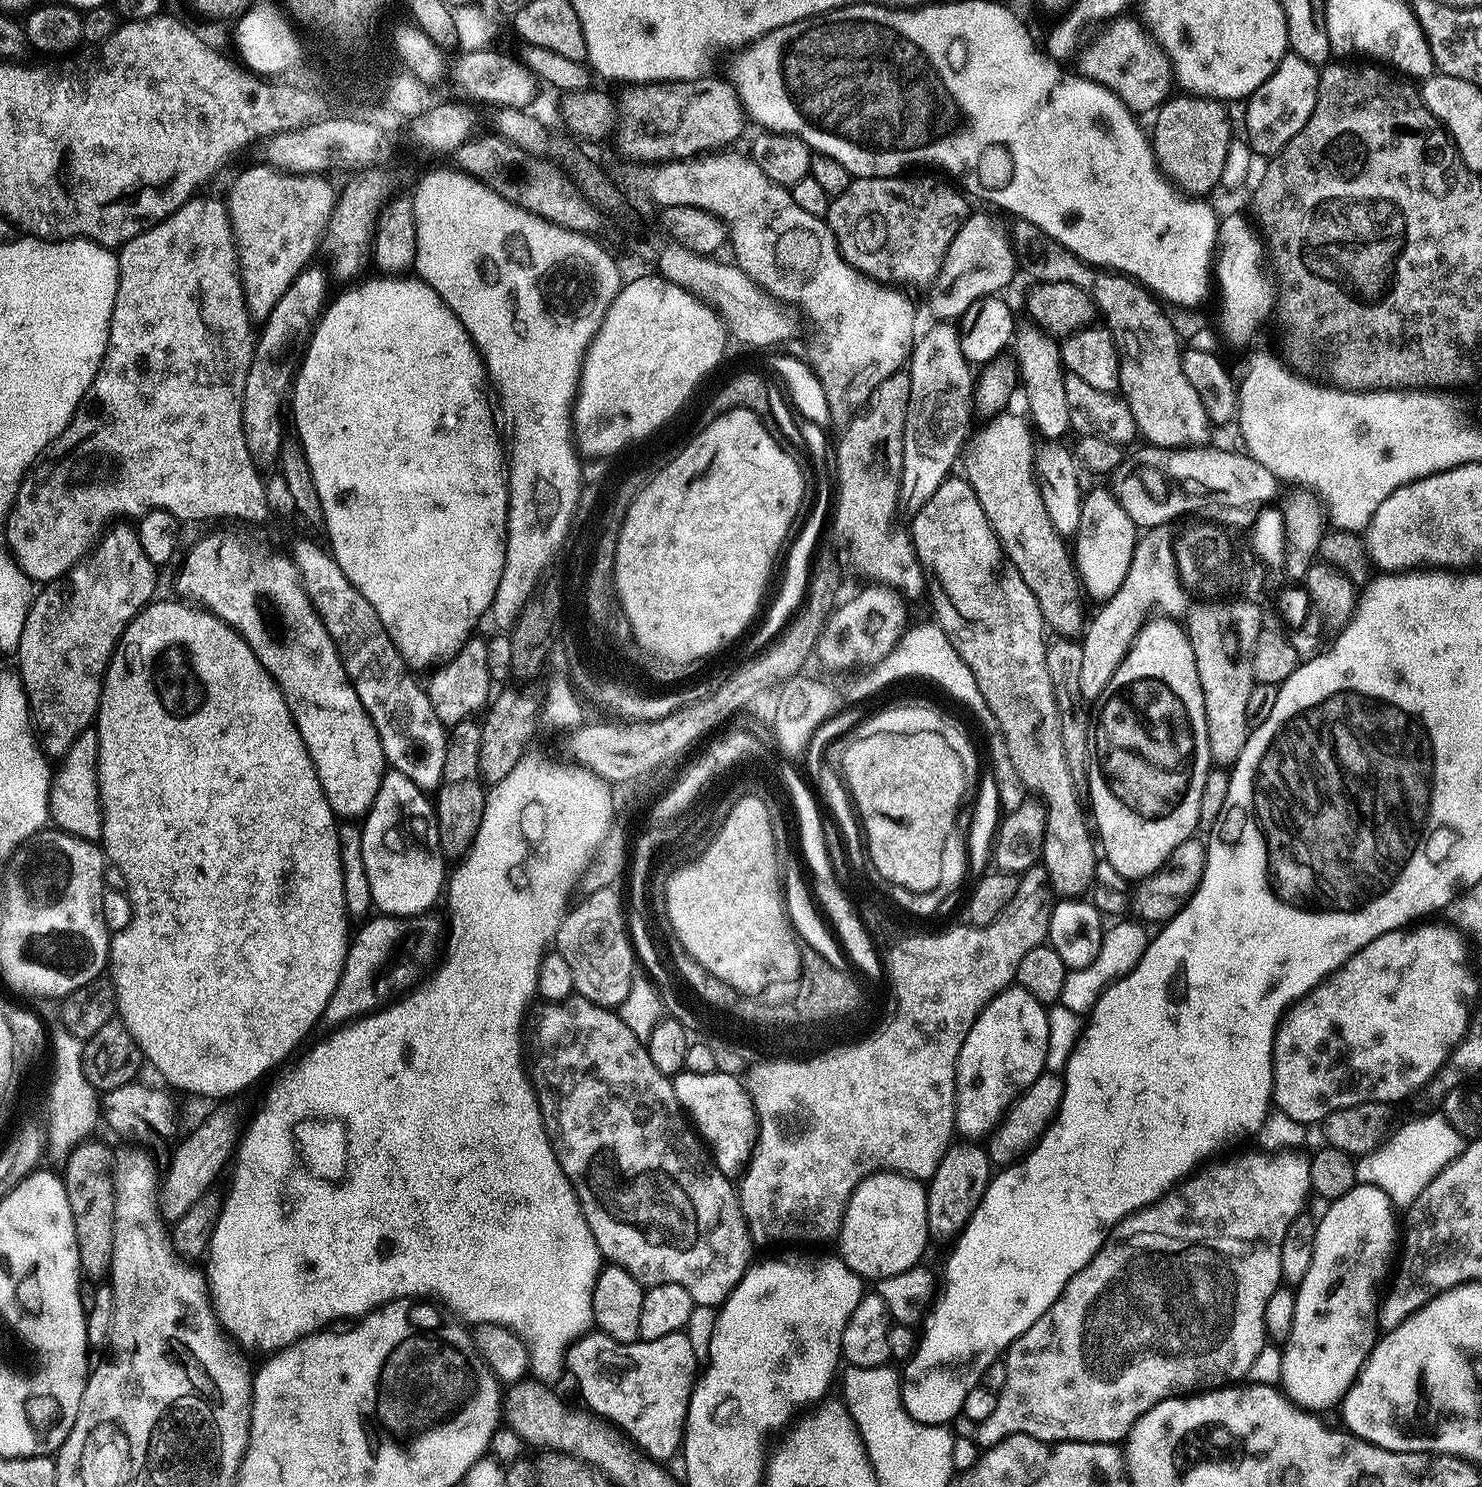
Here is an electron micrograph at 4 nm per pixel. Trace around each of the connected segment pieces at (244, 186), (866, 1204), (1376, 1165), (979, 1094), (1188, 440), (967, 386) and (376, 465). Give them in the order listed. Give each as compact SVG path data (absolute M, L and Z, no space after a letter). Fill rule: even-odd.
M271 166L263 167L238 173L226 195L244 305L256 322L267 319L296 276L309 267L308 259L317 255L338 197L337 189L332 189L323 175L293 176Z
M874 1172L856 1187L848 1198L844 1208L844 1217L840 1219L838 1255L841 1260L865 1281L879 1282L894 1274L917 1267L930 1245L927 1226L927 1187L921 1181L901 1172Z
M1443 1114L1422 1116L1404 1125L1390 1140L1385 1139L1356 1160L1356 1179L1361 1184L1378 1186L1392 1200L1393 1205L1407 1206L1434 1182L1443 1168L1461 1156L1466 1147L1461 1136Z
M1009 986L995 996L978 1014L956 1067L956 1132L964 1138L995 1133L1006 1113L1039 1076L1045 1075L1046 1046L1048 1045L1048 1008L1040 1004L1025 988Z
M1102 272L1098 275L1098 294L1096 293L1097 307L1103 312L1110 308L1110 304L1130 304L1132 312L1130 316L1136 320L1160 320L1164 326L1164 376L1162 372L1150 372L1152 366L1148 360L1148 354L1142 358L1138 370L1132 370L1132 380L1136 380L1138 386L1128 386L1124 398L1128 401L1132 417L1135 418L1137 429L1142 436L1146 436L1151 445L1161 448L1178 448L1200 446L1205 443L1205 436L1210 421L1203 402L1198 392L1188 382L1183 370L1182 345L1178 342L1175 325L1172 323L1169 313L1162 309L1163 305L1143 285L1133 282L1123 274L1111 274ZM1110 284L1114 284L1118 290L1118 298L1110 294Z
M942 322L934 324L934 327L928 329L925 333L917 339L916 344L913 345L913 350L908 363L908 373L911 378L910 382L910 402L908 403L908 410L906 414L906 422L904 423L904 444L903 444L903 468L900 475L899 482L899 502L897 504L897 511L906 518L911 518L924 507L924 505L933 497L934 491L938 490L938 486L942 484L951 475L951 468L955 464L958 454L962 448L962 444L968 434L970 428L970 418L974 416L974 389L975 377L974 370L971 364L968 363L967 358L962 354L961 340L959 327L952 322Z
M364 278L364 279L361 279L361 280L360 280L360 281L359 281L359 283L357 283L357 284L356 284L356 285L355 285L355 286L352 286L352 287L349 287L349 288L348 288L348 289L350 289L350 290L348 290L348 291L346 291L346 292L345 292L345 293L344 293L344 294L343 294L343 295L342 295L342 296L341 296L341 297L340 297L340 298L339 298L339 299L338 299L338 300L337 300L337 301L336 301L336 302L335 302L335 303L334 303L334 304L333 304L333 305L332 305L332 306L331 306L331 304L330 304L330 305L329 305L329 306L328 306L328 307L327 307L327 308L326 308L326 309L325 309L325 310L324 310L324 311L323 311L323 314L322 314L322 317L321 317L321 318L320 318L320 319L319 319L319 322L320 322L320 321L321 321L321 322L320 322L320 325L318 325L318 326L317 326L317 328L316 328L316 329L314 329L314 328L315 328L315 327L313 327L313 328L312 328L312 329L311 329L311 332L310 332L310 335L311 335L311 334L312 334L312 341L310 341L310 342L309 342L309 344L308 344L308 349L306 349L306 350L305 350L305 352L304 352L304 349L303 349L303 352L302 352L302 358L303 358L303 354L304 354L304 361L302 361L302 359L301 359L301 360L300 360L300 361L299 361L299 364L298 364L298 371L297 371L297 372L296 372L296 373L295 373L295 376L294 376L294 383L293 383L293 384L292 384L292 385L291 385L291 388L290 388L290 400L291 400L291 396L292 396L292 420L293 420L293 422L294 422L294 423L296 423L296 432L294 432L294 436L295 436L295 439L297 439L297 440L299 440L299 441L300 441L300 445L301 445L301 446L302 446L302 450L303 450L303 451L304 451L304 453L305 453L305 454L306 454L306 462L307 462L307 463L308 463L308 464L309 464L309 466L311 466L311 468L312 468L312 477L313 477L313 478L314 478L314 490L315 490L315 491L316 491L316 493L317 493L317 494L318 494L318 502L319 502L319 503L320 503L320 509L321 509L321 510L322 510L322 514L323 514L323 515L324 515L324 529L323 529L323 531L324 531L324 532L325 532L325 533L326 533L326 537L327 537L327 536L328 536L328 544L329 544L329 545L328 545L328 544L327 544L327 547L328 547L328 548L329 548L329 549L330 549L330 555L331 555L331 557L332 557L332 559L333 559L333 560L335 560L335 561L336 561L336 564L337 564L337 566L338 566L338 567L339 567L339 568L340 568L340 569L341 569L341 570L342 570L342 574L346 574L346 578L350 578L350 582L351 582L351 583L352 583L352 585L353 585L353 586L354 586L354 590L358 590L358 594L362 594L362 598L366 598L366 602L370 602L370 606L374 606L374 614L378 614L378 618L379 618L379 619L380 619L380 621L381 621L381 622L382 622L382 626L383 626L383 627L384 627L384 629L385 629L385 630L386 630L386 634L390 634L390 638L391 638L391 639L392 639L392 641L393 641L393 642L394 642L394 646L395 646L395 647L396 647L396 649L397 649L397 650L398 650L398 654L399 654L399 655L400 655L400 657L401 657L401 658L402 658L402 659L403 659L403 660L404 660L404 663L405 663L405 664L407 664L407 665L408 665L408 667L409 667L409 669L412 669L412 670L417 670L417 669L416 669L416 668L428 668L428 667L430 667L430 666L431 666L431 664L434 664L434 665L433 665L433 666L443 666L443 665L445 665L445 664L447 664L447 663L448 663L448 661L450 661L450 660L452 660L452 659L453 659L453 658L455 658L455 657L456 657L456 655L457 655L457 654L458 654L458 650L462 650L462 646L463 646L463 645L464 645L464 643L466 643L466 642L467 642L467 641L468 641L468 640L471 640L471 639L473 639L473 636L474 636L474 633L475 633L475 632L472 632L472 631L474 631L474 630L475 630L475 628L476 628L476 623L478 623L478 622L479 622L479 620L480 620L480 619L482 619L482 618L483 618L483 616L484 616L484 615L486 615L486 614L487 614L487 615L489 615L489 612L490 612L490 609L491 609L491 606L492 606L492 604L493 604L493 602L494 602L494 596L495 596L495 591L496 591L496 589L498 589L498 587L499 587L499 586L501 586L501 585L502 585L502 568L503 568L503 563L504 563L504 561L505 561L505 560L506 560L506 538L507 538L507 537L508 537L508 510L509 510L509 506L508 506L508 478L507 478L507 475L506 475L506 456L505 456L505 453L504 453L504 452L503 452L503 451L501 451L501 452L496 452L496 451L498 451L498 450L499 450L499 448L500 448L500 436L499 436L499 434L498 434L498 433L496 433L496 424L495 424L495 422L494 422L494 421L492 421L492 420L488 420L488 419L490 419L490 418L491 418L491 416L492 416L492 408L493 408L493 412L494 412L494 404L493 404L493 401L492 401L492 404L491 404L491 402L490 402L490 401L488 401L488 400L487 400L487 398L486 398L486 397L484 397L484 382L485 382L485 384L486 384L486 369L485 369L485 366L484 366L484 361L483 361L483 359L481 359L481 357L480 357L480 356L479 356L479 355L477 355L477 351L476 351L476 344L475 344L475 342L474 342L474 341L473 341L473 340L472 340L472 339L471 339L471 338L470 338L470 334L469 334L469 333L468 333L468 332L467 332L467 331L466 331L466 329L464 329L464 327L462 327L462 326L461 326L461 324L457 324L457 322L456 322L456 315L455 315L455 314L454 314L454 312L453 312L453 311L452 311L452 310L450 310L450 306L446 306L446 302L445 302L445 301L444 301L444 300L443 300L443 299L442 299L442 298L441 298L441 296L440 296L440 295L438 295L438 294L437 294L437 292L435 292L435 290L433 290L433 288L431 288L431 286L429 286L429 284L428 284L428 283L426 283L426 281L424 281L424 280L421 280L421 279L419 279L419 278L411 278L411 279L412 279L412 280L406 280L406 279L408 279L408 278L377 278L377 279L378 279L378 280L366 280L366 279L367 279L367 278Z

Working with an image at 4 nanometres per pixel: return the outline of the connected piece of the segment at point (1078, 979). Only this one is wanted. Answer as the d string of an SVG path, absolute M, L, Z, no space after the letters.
M1128 920L1115 921L1114 926L1109 925L1105 929L1098 956L1094 958L1094 962L1090 966L1071 969L1068 972L1066 982L1063 983L1059 1003L1066 1006L1068 1010L1074 1011L1076 1015L1089 1015L1109 984L1113 984L1115 980L1131 973L1147 950L1150 936L1142 928L1144 926L1141 923L1138 923L1138 925L1134 922L1126 921Z

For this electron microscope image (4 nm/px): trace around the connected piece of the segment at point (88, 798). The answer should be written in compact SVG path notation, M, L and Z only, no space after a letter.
M90 727L82 734L78 734L78 738L69 746L68 753L63 756L59 761L60 769L57 767L52 773L52 785L48 791L48 814L51 820L51 823L55 825L61 833L67 834L69 832L72 836L77 836L80 840L92 840L88 842L96 842L103 837L104 834L104 814L100 811L100 787L98 786L98 778L96 777L96 759L98 758L98 738L96 737L95 727Z

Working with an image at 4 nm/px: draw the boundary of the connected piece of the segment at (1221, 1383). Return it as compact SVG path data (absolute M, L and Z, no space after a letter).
M1296 1150L1255 1151L1240 1152L1237 1156L1226 1157L1225 1160L1217 1159L1215 1162L1205 1163L1199 1170L1193 1171L1191 1176L1181 1180L1161 1200L1139 1208L1109 1232L1098 1254L1094 1254L1090 1263L1078 1270L1078 1274L1074 1274L1070 1282L1066 1282L1054 1306L1050 1306L1050 1310L1046 1310L1046 1314L1042 1314L1042 1318L1038 1318L1038 1322L1034 1322L1034 1326L1030 1326L1030 1330L1026 1330L1026 1334L1018 1337L1008 1348L1003 1357L1006 1386L1002 1386L1002 1390L996 1393L996 1405L990 1418L986 1418L974 1428L981 1449L992 1448L1014 1434L1026 1434L1053 1444L1063 1440L1116 1444L1123 1441L1134 1422L1138 1422L1138 1418L1158 1402L1170 1400L1173 1396L1187 1396L1201 1390L1232 1386L1247 1377L1254 1358L1258 1358L1258 1350L1262 1350L1266 1343L1263 1324L1266 1304L1282 1284L1282 1242L1293 1222L1307 1209L1304 1207L1308 1204L1308 1196L1313 1195L1310 1182L1312 1161L1307 1155L1299 1156L1301 1153Z

